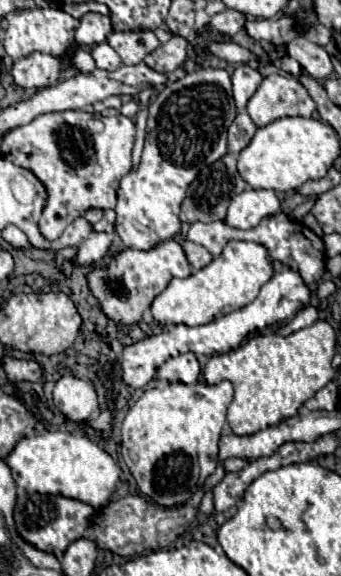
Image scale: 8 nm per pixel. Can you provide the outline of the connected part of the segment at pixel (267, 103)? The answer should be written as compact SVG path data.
M269 75L247 103L247 113L257 127L281 117L311 117L317 111L309 91L291 75Z

